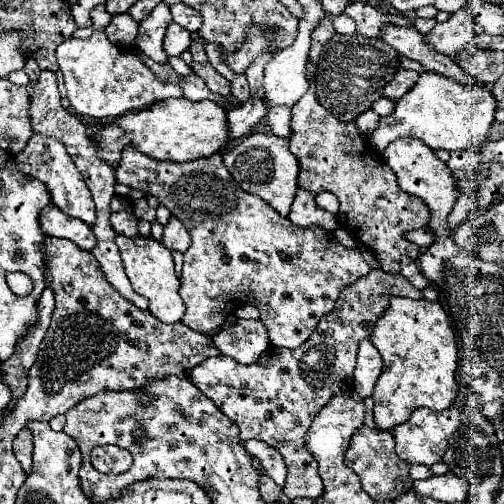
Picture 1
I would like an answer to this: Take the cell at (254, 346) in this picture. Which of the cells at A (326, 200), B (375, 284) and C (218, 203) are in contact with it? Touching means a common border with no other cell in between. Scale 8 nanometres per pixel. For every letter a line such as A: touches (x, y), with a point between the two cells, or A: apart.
A: apart
B: touches (245, 363)
C: touches (267, 330)

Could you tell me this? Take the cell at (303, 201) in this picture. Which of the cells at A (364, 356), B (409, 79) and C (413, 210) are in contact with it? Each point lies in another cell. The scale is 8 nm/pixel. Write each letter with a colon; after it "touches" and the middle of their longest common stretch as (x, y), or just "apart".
A: apart
B: apart
C: touches (308, 189)

